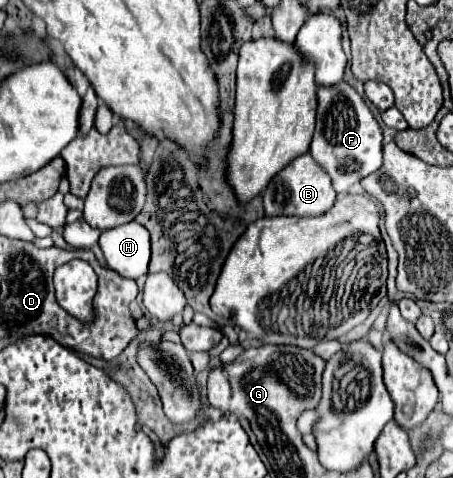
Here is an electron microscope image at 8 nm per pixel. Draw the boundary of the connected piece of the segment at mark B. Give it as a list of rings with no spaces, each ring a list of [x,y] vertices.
[[[300,155],[296,157],[288,167],[284,167],[266,187],[262,193],[264,197],[264,215],[266,217],[276,217],[276,215],[286,215],[286,217],[318,217],[324,215],[336,199],[336,191],[330,185],[330,177],[324,169],[312,161],[312,155]]]

